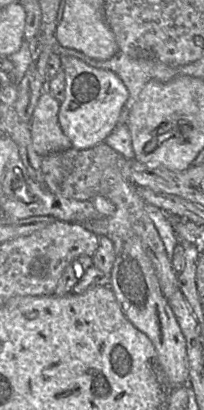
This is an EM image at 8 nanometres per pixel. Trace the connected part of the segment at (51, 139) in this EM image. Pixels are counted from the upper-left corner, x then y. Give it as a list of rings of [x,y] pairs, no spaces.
[[[47,83],[29,123],[33,147],[41,157],[73,147],[59,124],[61,102],[47,91]]]

